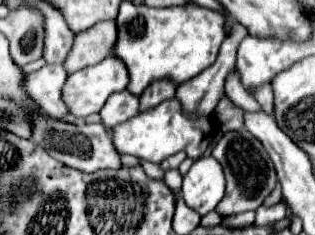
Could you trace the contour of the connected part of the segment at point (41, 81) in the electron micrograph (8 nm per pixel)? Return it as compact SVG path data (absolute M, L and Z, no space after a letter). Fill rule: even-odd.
M45 64L37 72L29 72L23 76L23 92L31 98L43 112L51 112L51 116L69 114L63 108L63 100L59 98L59 90L65 84L67 74L59 64Z

